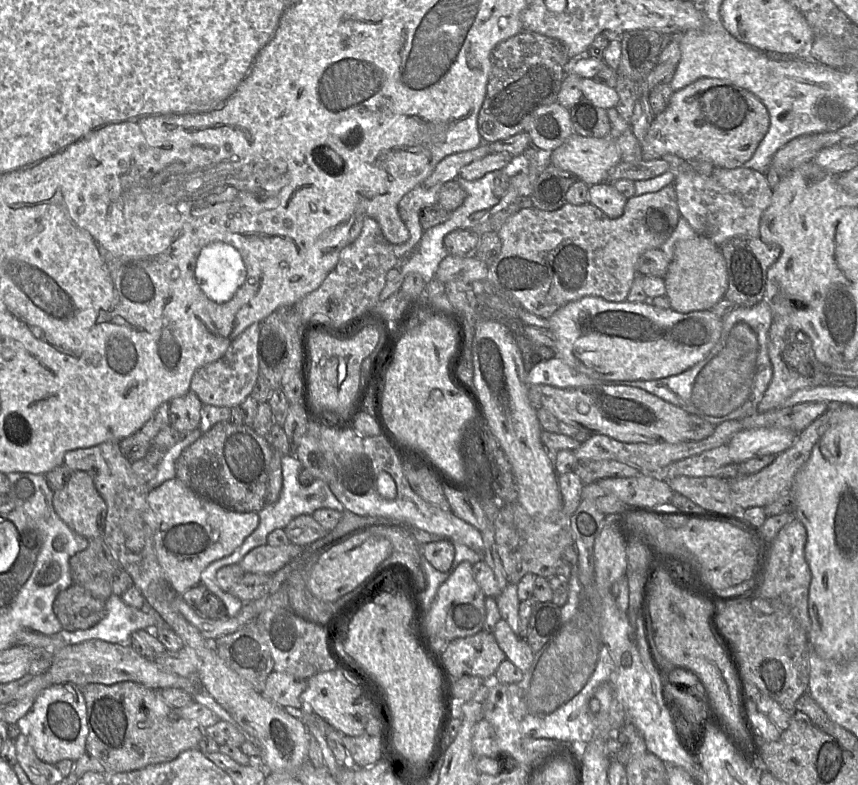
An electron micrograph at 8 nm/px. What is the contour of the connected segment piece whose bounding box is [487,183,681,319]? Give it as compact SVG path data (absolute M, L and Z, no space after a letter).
M674 183L663 187L657 192L646 193L640 196L635 195L628 198L623 214L615 219L609 218L599 208L589 203L582 205L565 203L562 207L554 211L543 211L534 207L522 208L510 216L498 232L502 246L497 258L489 266L487 282L498 293L500 298L510 299L528 312L547 319L551 317L559 308L563 307L569 302L577 301L586 296L601 297L610 302L626 301L633 280L637 275L637 264L639 257L649 249L660 249L661 246L672 235L680 216Z

